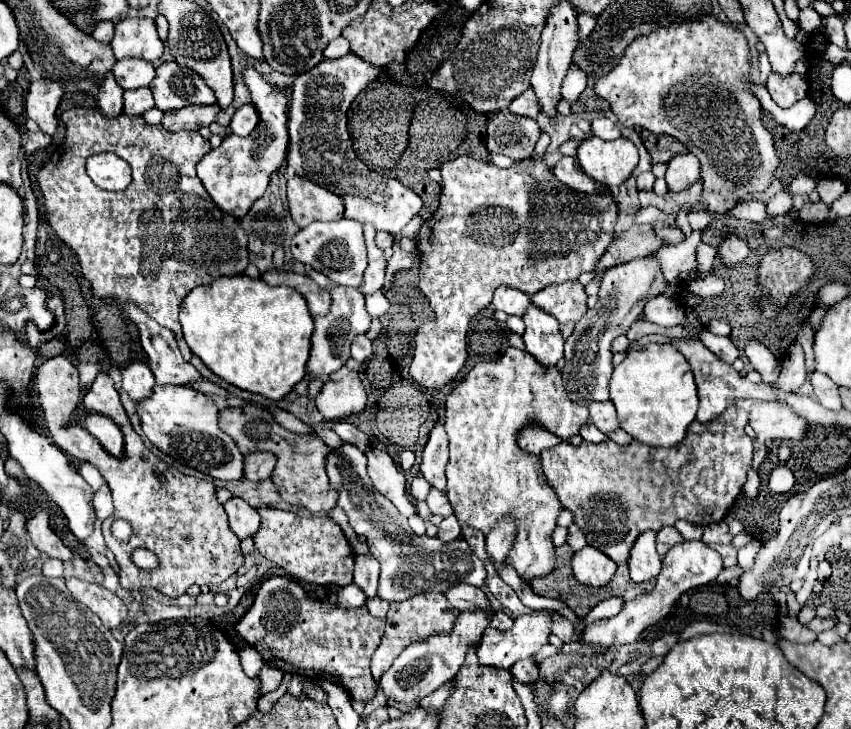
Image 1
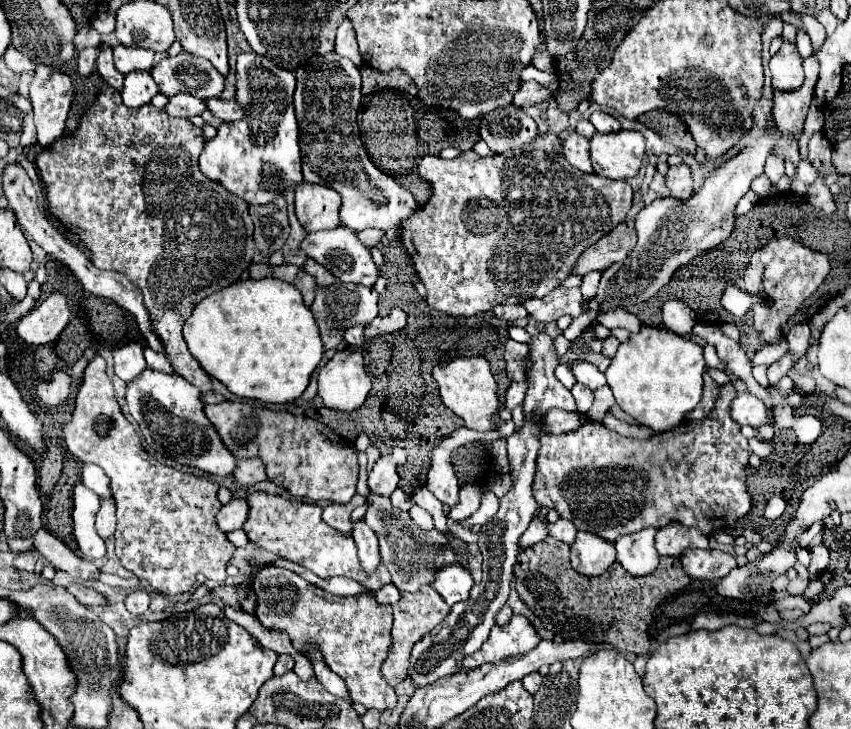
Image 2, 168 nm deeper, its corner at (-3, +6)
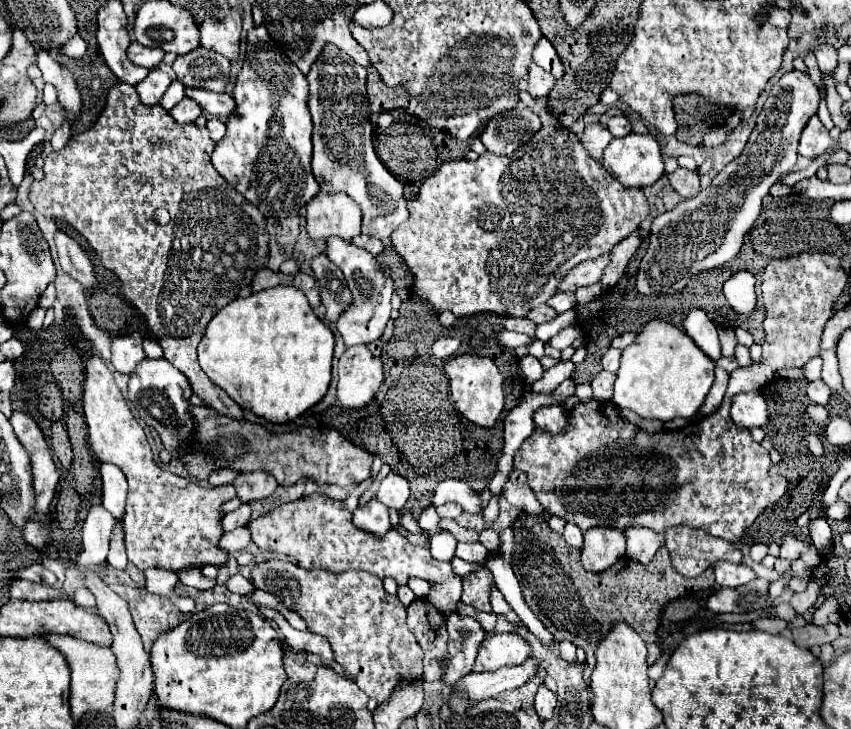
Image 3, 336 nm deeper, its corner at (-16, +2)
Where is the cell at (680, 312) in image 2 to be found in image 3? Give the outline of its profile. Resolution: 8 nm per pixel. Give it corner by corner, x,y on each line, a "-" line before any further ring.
690,309
690,313
684,319
684,329
694,339
694,343
706,353
708,359
716,363
722,357
716,325
706,317
702,309

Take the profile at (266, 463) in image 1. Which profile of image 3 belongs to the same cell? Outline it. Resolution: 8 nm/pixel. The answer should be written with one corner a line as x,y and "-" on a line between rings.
252,471
252,473
240,473
234,481
234,487
236,487
236,497
242,503
252,503
270,497
276,491
278,483
274,481
274,477
270,477
270,473

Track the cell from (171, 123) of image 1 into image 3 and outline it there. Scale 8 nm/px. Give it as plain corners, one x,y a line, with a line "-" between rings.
184,97
174,109
170,109
172,119
178,121
178,123
182,123
182,125
184,125
184,123
194,123
200,113
202,113
200,105
198,105
196,101
188,99
188,97

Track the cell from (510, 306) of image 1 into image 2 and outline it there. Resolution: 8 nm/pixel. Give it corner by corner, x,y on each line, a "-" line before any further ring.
495,305
493,313
501,319
507,319
507,321
529,317
529,313
527,313
527,309
523,309
523,305

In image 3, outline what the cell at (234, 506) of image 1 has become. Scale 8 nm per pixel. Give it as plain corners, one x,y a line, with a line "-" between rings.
240,505
236,511
224,515
222,519
222,529
232,531
236,527
244,527
250,521
250,505

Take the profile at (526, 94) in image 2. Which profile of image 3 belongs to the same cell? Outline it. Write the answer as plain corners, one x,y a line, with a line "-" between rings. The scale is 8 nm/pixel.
534,61
530,63
530,67
528,67
528,93
532,97
548,97
554,83
556,83
556,79
548,71
538,67

